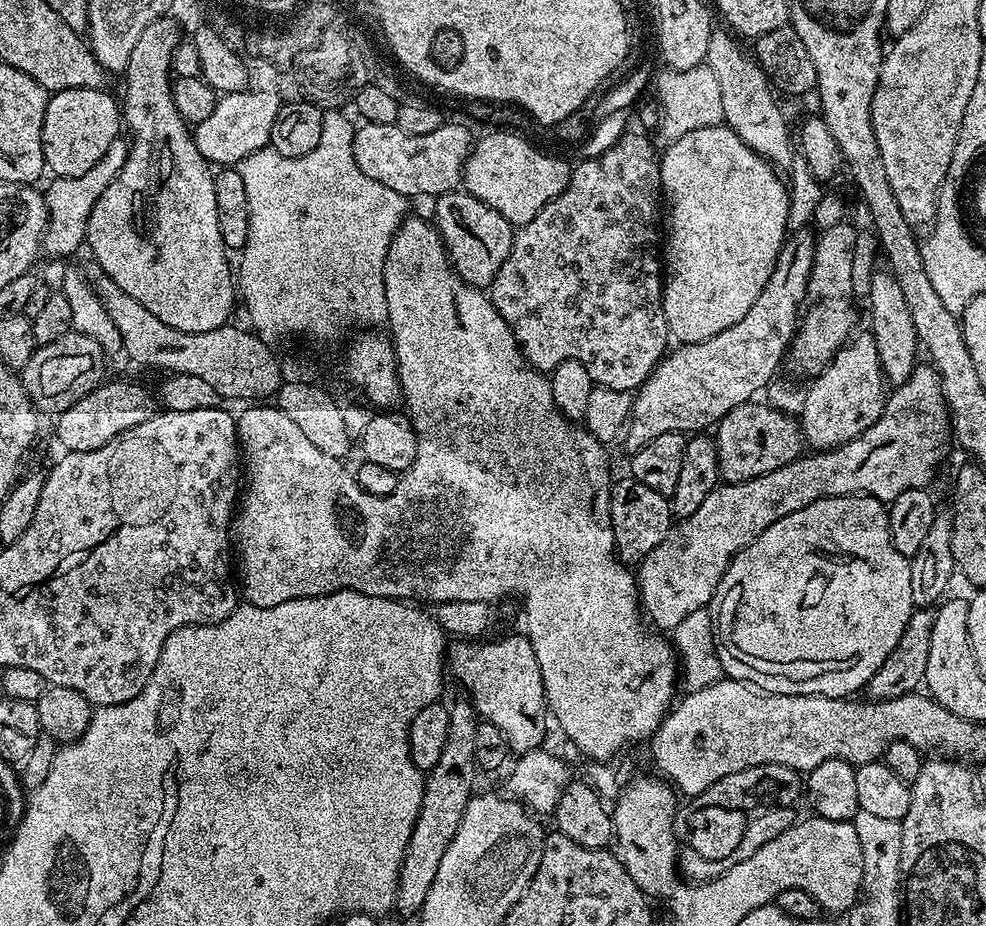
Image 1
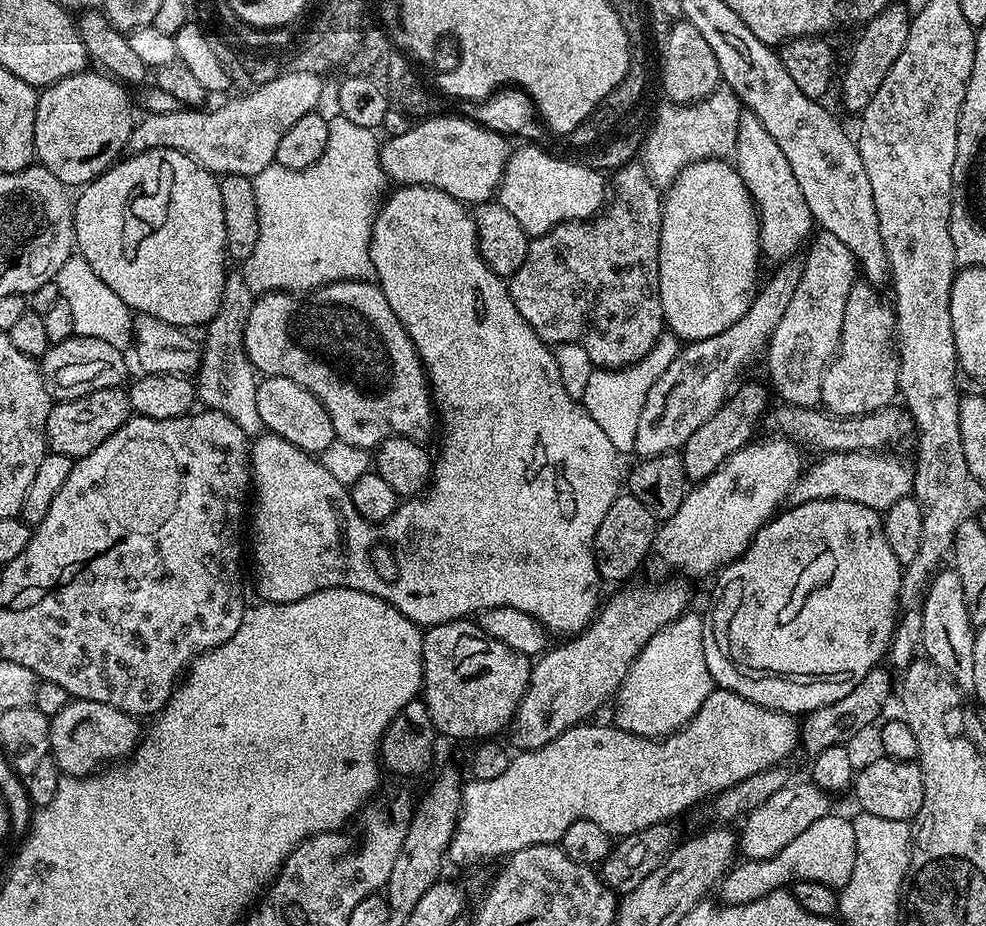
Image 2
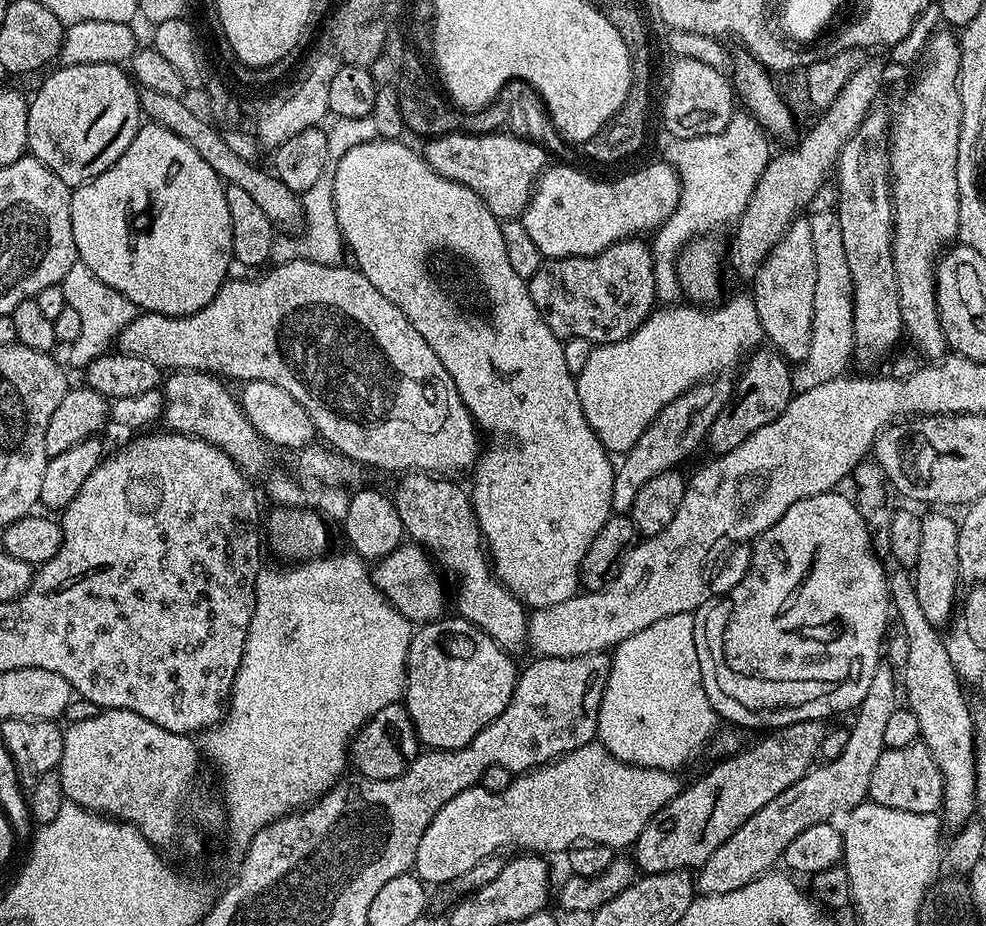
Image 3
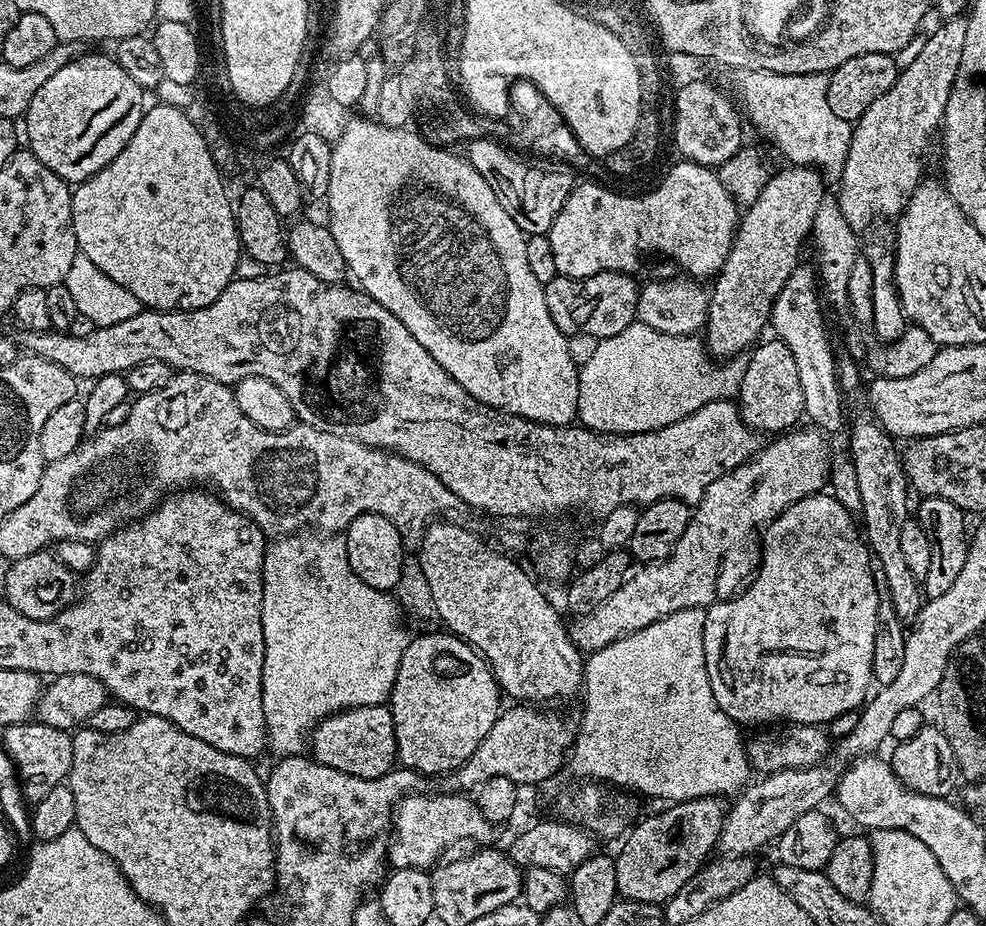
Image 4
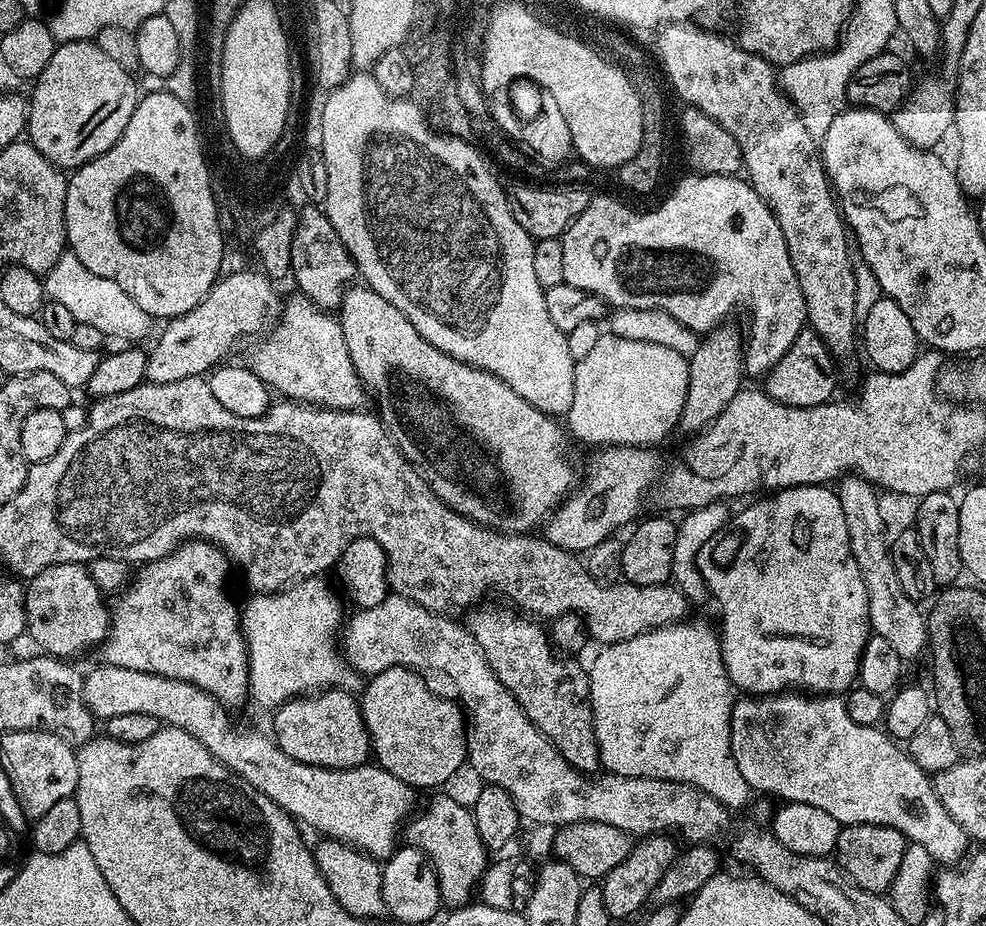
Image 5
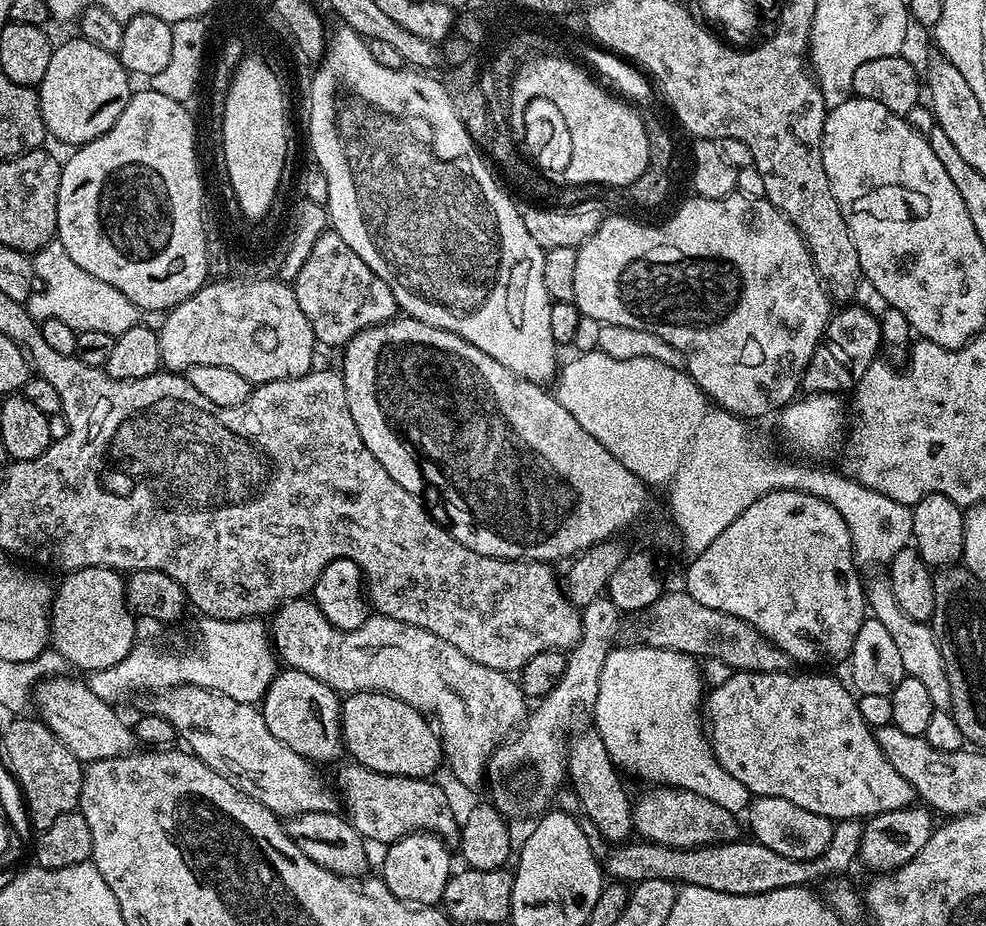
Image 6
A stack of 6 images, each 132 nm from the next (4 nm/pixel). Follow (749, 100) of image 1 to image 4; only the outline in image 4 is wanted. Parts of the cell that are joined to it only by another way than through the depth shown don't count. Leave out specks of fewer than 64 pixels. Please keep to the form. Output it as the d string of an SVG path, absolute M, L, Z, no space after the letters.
M797 266L782 286L778 298L772 307L770 328L775 339L780 340L794 354L794 362L798 365L798 382L802 382L802 398L804 399L804 416L817 429L831 434L840 428L842 412L840 395L842 389L836 378L838 358L832 354L828 345L828 334L824 330L824 318L820 314L820 296L816 293L818 276L805 266Z

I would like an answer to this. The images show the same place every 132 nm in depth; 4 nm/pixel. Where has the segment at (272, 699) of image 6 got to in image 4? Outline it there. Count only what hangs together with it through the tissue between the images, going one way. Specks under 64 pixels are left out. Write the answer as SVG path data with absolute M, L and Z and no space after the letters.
M384 704L346 708L316 725L310 736L310 756L317 764L354 774L354 778L377 780L393 771L396 759L396 735L392 709Z

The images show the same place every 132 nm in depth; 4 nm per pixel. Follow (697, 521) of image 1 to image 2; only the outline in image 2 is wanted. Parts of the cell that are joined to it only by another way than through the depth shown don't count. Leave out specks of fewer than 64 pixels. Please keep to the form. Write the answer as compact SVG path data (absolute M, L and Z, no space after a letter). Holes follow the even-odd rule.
M883 451L875 452L830 452L819 457L817 464L812 463L801 472L798 482L788 495L789 505L805 504L815 500L845 500L846 502L858 502L862 506L872 508L881 514L888 511L894 502L898 502L904 496L912 496L912 473L911 463L903 464L896 456L884 456ZM680 578L672 579L676 580L668 580L665 584L652 584L649 588L621 587L624 589L613 594L612 601L609 604L607 601L599 609L598 615L583 632L560 642L557 648L549 647L531 665L532 673L528 679L528 689L518 706L516 718L510 725L512 740L517 744L515 746L517 749L541 748L546 746L546 742L554 742L554 738L558 738L558 734L562 734L567 728L591 721L595 717L592 715L611 696L613 699L619 693L620 685L628 677L628 668L638 658L642 646L646 646L650 638L654 638L654 634L662 630L662 626L674 622L689 611L688 588L684 585L687 583Z

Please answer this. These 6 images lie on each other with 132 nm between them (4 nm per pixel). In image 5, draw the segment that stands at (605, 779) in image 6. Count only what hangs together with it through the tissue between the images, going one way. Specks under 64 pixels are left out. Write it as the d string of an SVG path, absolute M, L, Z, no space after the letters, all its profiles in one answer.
M487 604L471 613L473 616L466 620L466 627L478 642L490 670L494 670L502 686L514 694L530 722L534 722L536 729L556 747L566 762L570 762L572 768L585 774L599 773L602 765L592 721L589 669L575 664L575 659L558 654L549 633L540 629L535 619L508 606L495 608Z

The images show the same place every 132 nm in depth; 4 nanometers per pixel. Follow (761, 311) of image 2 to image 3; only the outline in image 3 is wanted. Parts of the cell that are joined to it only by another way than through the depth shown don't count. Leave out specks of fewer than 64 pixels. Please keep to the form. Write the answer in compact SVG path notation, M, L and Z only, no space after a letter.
M716 378L711 382L695 384L689 392L685 392L684 395L674 398L674 402L667 404L658 414L658 418L654 418L654 422L645 430L642 438L638 438L636 445L629 452L623 453L621 460L624 461L618 464L612 478L613 513L631 513L632 507L634 506L634 498L638 498L638 490L642 490L642 486L646 486L646 482L650 482L650 478L654 478L654 474L662 474L680 466L676 464L682 463L699 444L703 445L705 443L714 418L718 418L718 414L724 409L724 405L730 399L730 384L720 379L724 378Z

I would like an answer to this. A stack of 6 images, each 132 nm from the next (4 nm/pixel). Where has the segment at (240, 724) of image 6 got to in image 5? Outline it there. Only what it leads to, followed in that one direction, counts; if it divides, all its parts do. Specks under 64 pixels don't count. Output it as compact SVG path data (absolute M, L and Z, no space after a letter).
M103 662L97 665L97 668L90 669L84 676L84 701L97 721L103 722L115 718L118 714L154 714L154 718L158 718L161 725L181 728L186 730L186 734L194 734L194 738L198 738L202 746L210 750L215 760L241 776L254 791L266 794L270 802L274 802L301 825L309 824L310 827L324 832L320 834L325 837L343 840L344 843L359 848L367 856L373 856L381 862L392 855L397 847L402 825L413 815L417 807L418 792L406 782L394 778L394 774L390 774L379 764L369 762L357 768L319 768L303 764L283 752L271 735L263 736L262 733L251 732L248 728L236 728L231 714L228 713L231 711L198 686L174 678L162 678L158 674L126 670L126 666L114 666Z

